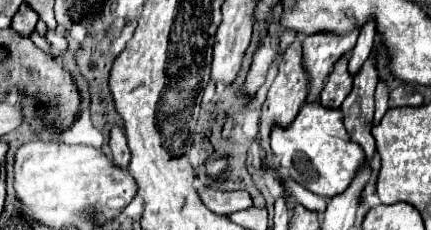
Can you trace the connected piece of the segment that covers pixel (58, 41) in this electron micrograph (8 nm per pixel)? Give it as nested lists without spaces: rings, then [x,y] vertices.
[[[57,27],[55,30],[47,30],[45,38],[53,46],[54,51],[64,52],[67,48],[67,41],[64,38],[64,28]]]

